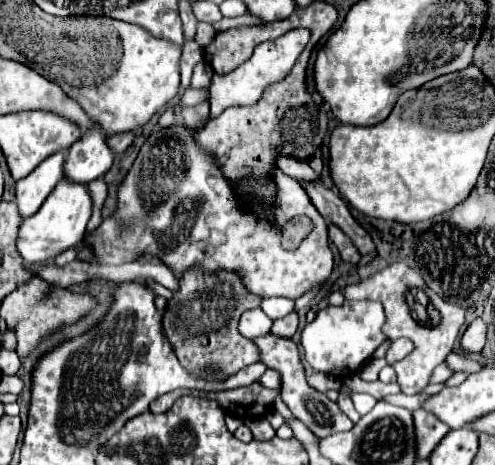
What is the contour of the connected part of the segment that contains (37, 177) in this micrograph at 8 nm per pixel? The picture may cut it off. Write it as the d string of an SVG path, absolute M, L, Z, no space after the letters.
M55 152L47 160L43 160L27 178L17 180L17 206L21 216L33 216L45 198L53 192L57 182L63 178L63 164L65 164L65 154Z

